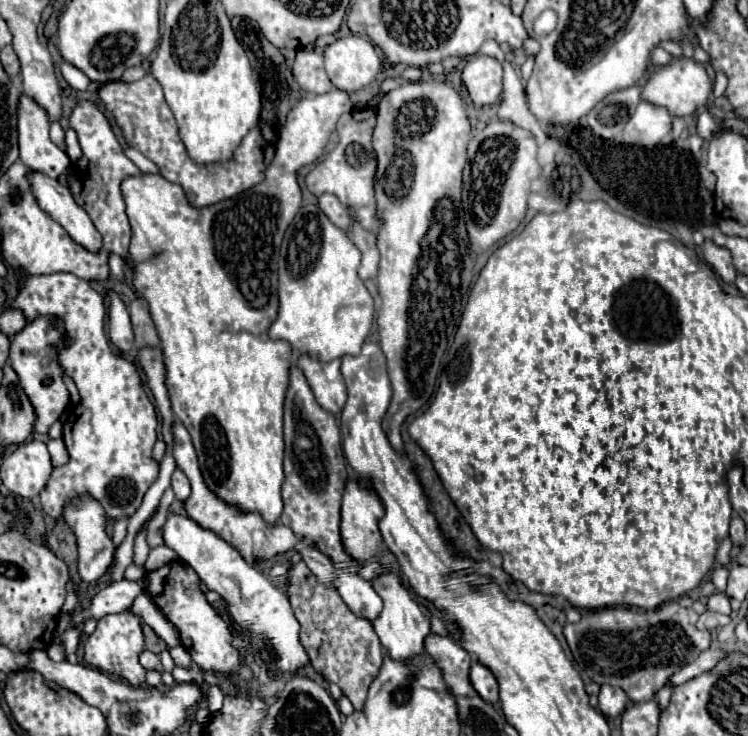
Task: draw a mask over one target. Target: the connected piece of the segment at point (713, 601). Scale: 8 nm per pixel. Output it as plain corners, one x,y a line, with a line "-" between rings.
721,592
711,594
709,600
707,600
707,608
713,610
713,612
719,612
719,614
731,614
729,596
727,596
727,594
721,594

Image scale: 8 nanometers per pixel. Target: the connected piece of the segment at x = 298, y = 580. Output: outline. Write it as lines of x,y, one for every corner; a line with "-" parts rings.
305,562
289,566
285,590
301,624
301,644
309,652
311,666
319,670
327,682
335,682
355,708
361,708
371,682
383,664
383,650
373,624
367,618
353,614
335,588
319,582

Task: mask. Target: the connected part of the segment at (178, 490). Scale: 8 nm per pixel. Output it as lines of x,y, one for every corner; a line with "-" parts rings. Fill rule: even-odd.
175,468
173,476
171,476
171,488
173,488
177,500
187,500
189,498
191,484
189,484
189,478
183,474
181,468

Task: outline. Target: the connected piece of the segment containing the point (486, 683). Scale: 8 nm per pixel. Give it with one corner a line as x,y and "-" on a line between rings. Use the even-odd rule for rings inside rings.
473,662
471,664
471,684
473,684
473,688
479,692
479,696
483,700
487,700
491,704
495,704
499,700
499,684
497,684
497,678
481,662

